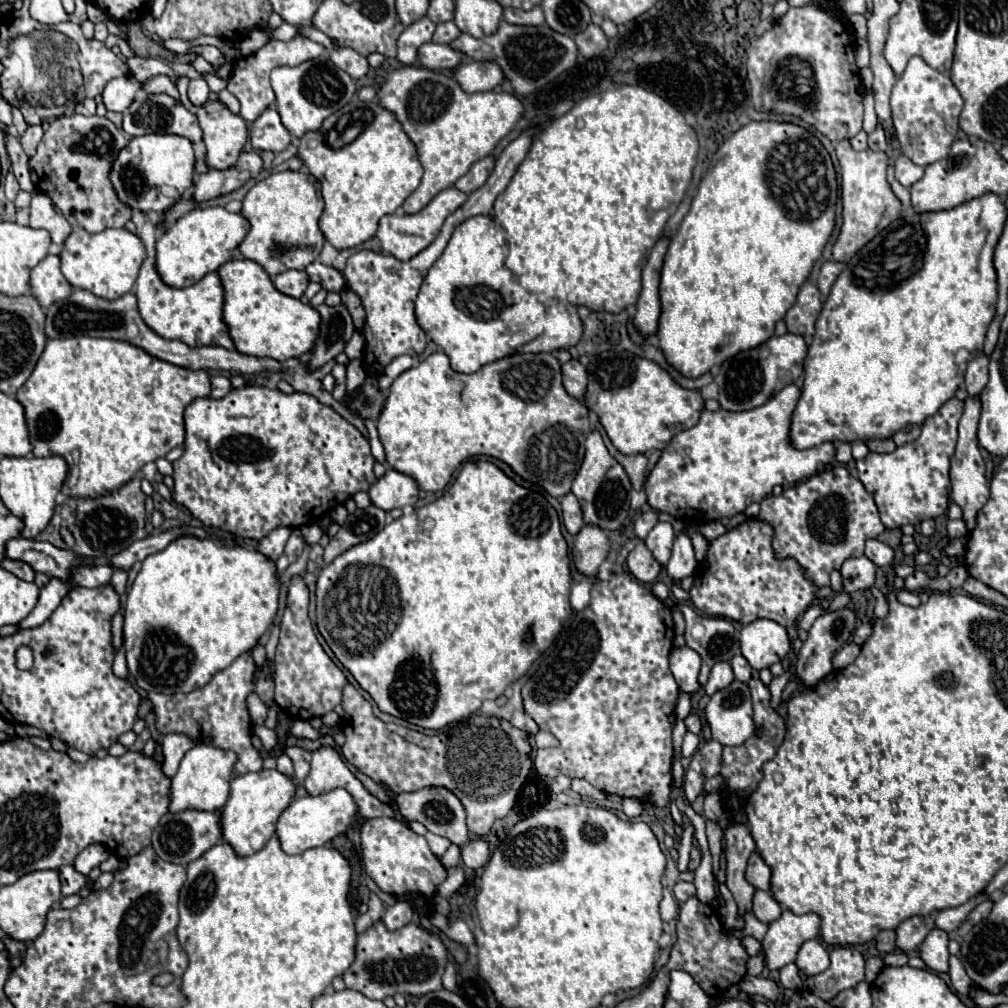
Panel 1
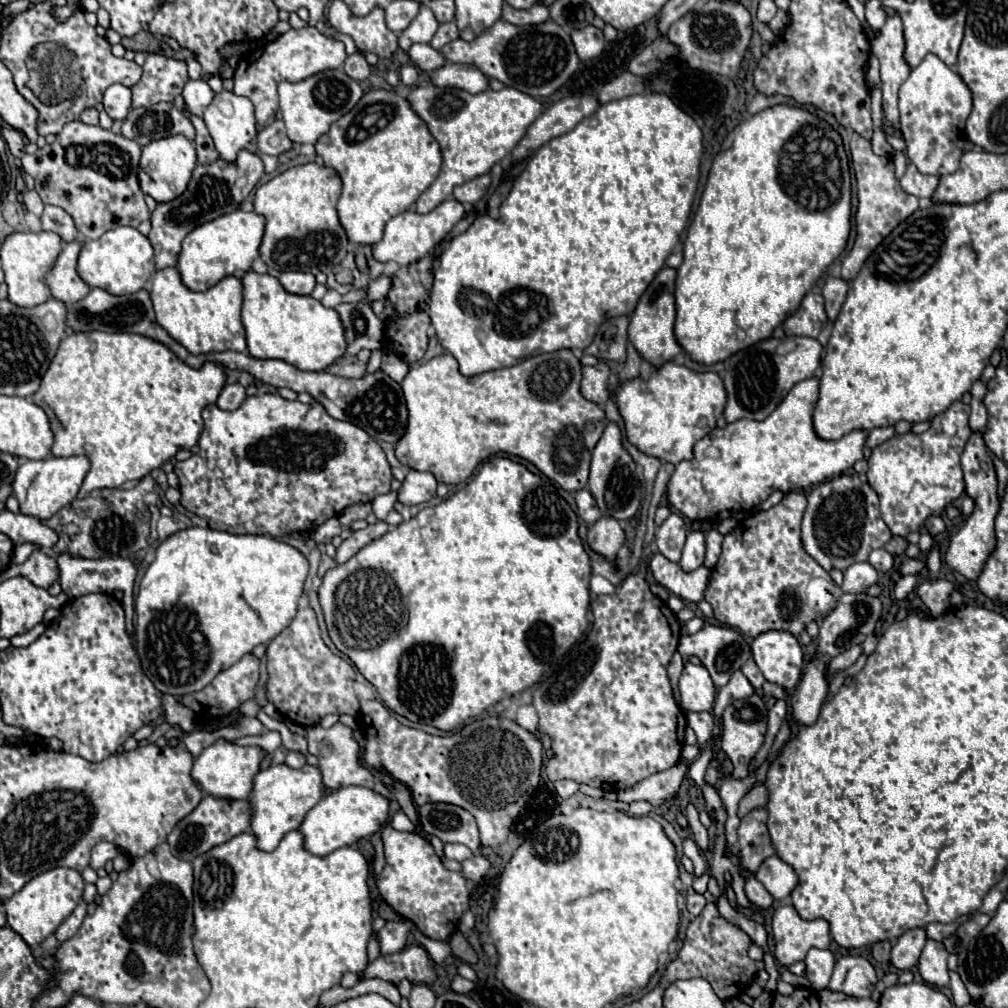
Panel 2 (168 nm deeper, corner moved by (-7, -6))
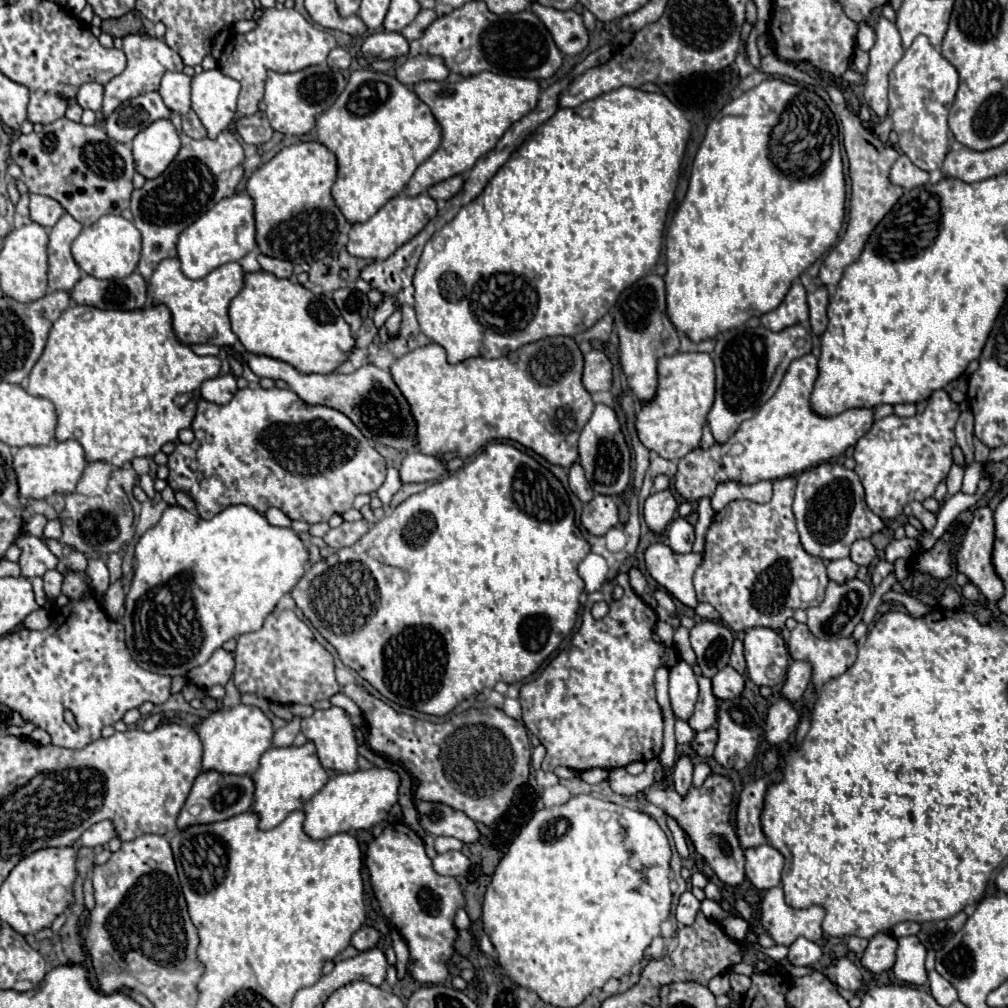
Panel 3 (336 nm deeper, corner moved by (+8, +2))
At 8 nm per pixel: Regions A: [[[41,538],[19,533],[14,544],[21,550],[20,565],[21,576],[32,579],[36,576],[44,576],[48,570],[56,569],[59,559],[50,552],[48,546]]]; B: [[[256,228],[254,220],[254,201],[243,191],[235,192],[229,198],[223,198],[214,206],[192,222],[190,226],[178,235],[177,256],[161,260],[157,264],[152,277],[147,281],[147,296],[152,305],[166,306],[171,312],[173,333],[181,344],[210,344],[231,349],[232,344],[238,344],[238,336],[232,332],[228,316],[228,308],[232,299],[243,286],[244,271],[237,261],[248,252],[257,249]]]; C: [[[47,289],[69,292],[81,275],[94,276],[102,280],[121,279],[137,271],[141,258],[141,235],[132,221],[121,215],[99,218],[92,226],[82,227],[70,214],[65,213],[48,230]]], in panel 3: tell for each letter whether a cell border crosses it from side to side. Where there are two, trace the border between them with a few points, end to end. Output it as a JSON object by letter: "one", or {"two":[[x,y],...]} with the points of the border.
{"A":"one","B":{"two":[[176,257],[179,269],[191,279],[201,278],[212,269],[224,263],[236,262]]},"C":{"two":[[83,227],[70,245],[71,256],[82,273]]}}

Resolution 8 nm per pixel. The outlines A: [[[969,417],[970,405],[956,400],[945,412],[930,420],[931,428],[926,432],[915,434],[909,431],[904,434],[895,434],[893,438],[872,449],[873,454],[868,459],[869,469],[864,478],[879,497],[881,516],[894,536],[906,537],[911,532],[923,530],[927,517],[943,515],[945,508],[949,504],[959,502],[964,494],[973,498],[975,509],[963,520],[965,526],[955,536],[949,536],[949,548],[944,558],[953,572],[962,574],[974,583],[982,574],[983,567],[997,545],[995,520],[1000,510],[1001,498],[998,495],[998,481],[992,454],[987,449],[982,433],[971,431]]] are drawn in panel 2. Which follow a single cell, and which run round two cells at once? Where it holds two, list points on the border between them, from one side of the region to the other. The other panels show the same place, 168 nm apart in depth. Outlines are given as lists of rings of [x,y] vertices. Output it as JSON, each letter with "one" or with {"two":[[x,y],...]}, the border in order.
{"A":{"two":[[972,432],[965,442],[959,458],[965,493]]}}

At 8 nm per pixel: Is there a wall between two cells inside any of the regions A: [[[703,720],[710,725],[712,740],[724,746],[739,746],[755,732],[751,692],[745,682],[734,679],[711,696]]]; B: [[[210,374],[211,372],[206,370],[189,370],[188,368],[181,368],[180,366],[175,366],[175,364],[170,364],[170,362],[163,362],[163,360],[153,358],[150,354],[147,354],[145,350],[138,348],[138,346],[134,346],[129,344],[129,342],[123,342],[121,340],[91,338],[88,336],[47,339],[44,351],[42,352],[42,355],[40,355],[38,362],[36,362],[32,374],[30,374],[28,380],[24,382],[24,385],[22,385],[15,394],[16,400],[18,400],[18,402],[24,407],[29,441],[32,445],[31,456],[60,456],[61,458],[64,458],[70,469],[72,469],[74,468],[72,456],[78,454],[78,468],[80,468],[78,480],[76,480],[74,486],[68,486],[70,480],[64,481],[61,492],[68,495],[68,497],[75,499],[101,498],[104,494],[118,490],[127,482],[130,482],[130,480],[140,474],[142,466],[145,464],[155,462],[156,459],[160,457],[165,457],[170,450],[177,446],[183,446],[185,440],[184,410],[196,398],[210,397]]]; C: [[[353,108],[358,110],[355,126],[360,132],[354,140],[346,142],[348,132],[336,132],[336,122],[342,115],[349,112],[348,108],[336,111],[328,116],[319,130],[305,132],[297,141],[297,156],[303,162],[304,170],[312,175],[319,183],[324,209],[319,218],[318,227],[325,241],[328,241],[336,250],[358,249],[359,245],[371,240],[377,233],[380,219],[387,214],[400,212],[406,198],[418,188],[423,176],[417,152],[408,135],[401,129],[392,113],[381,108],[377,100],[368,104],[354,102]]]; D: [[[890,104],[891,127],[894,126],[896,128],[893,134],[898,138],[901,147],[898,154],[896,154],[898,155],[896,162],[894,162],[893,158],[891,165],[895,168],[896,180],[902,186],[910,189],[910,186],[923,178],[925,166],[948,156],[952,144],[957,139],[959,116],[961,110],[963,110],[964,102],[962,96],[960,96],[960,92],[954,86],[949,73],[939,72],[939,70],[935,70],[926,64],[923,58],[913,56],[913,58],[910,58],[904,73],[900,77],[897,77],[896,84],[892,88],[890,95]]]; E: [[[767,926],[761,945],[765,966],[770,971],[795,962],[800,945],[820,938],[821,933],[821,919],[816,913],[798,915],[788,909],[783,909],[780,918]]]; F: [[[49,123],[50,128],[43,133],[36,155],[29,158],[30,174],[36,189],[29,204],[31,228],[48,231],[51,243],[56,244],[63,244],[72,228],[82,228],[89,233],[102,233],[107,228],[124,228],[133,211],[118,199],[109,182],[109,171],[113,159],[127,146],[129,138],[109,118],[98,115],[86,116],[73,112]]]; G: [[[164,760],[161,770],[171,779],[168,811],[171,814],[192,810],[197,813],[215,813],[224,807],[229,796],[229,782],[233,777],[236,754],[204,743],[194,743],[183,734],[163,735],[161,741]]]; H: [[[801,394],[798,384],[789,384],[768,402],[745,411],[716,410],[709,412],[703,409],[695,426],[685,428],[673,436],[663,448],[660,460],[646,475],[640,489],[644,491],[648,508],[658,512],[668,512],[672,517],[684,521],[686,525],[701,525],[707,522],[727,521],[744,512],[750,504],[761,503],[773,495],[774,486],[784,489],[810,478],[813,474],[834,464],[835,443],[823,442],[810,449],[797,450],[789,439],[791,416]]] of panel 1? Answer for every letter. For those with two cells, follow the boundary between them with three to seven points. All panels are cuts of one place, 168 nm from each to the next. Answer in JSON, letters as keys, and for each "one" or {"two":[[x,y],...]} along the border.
{"A":"one","B":"one","C":"one","D":{"two":[[899,152],[902,152],[918,165],[924,167]]},"E":"one","F":{"two":[[36,192],[45,193],[72,227]]},"G":{"two":[[195,743],[181,757],[176,773],[171,779]]},"H":"one"}

